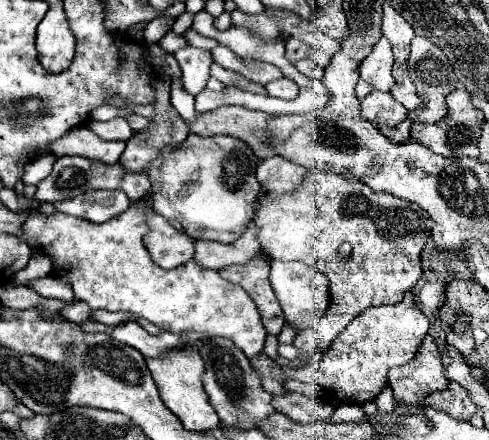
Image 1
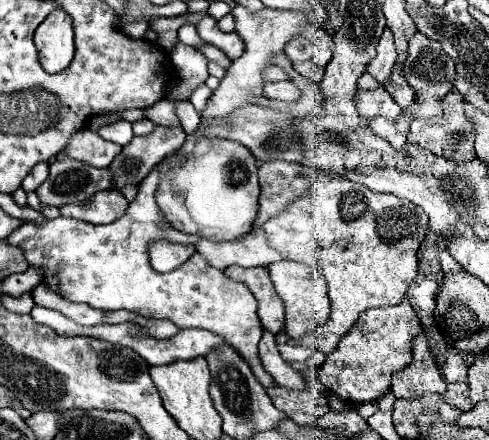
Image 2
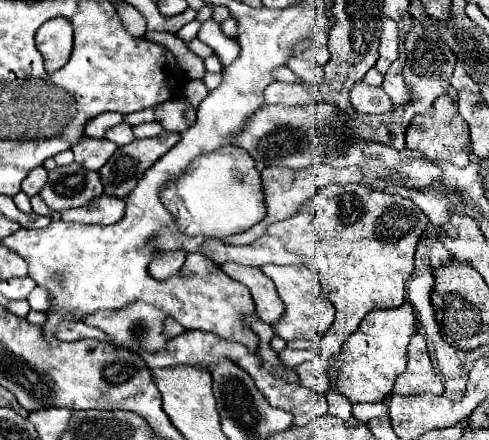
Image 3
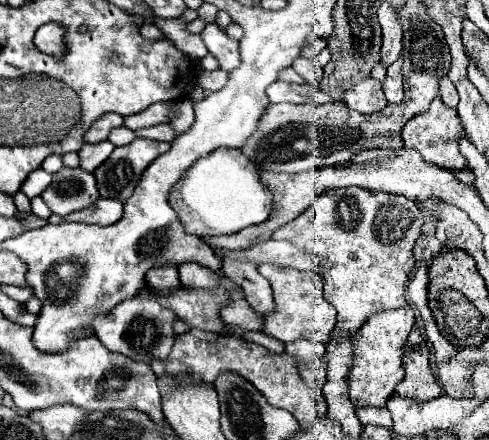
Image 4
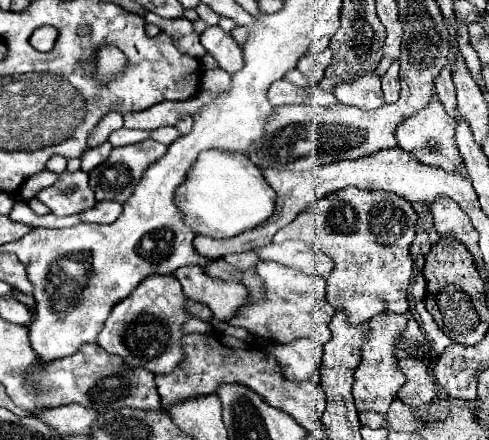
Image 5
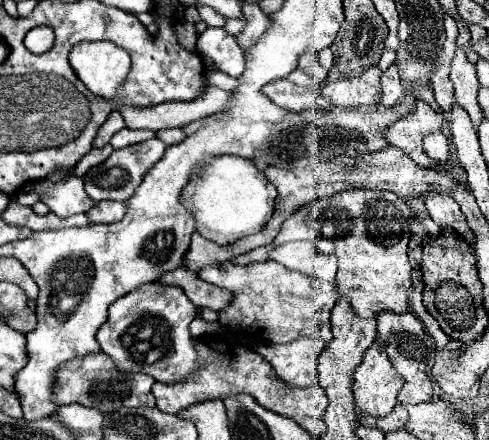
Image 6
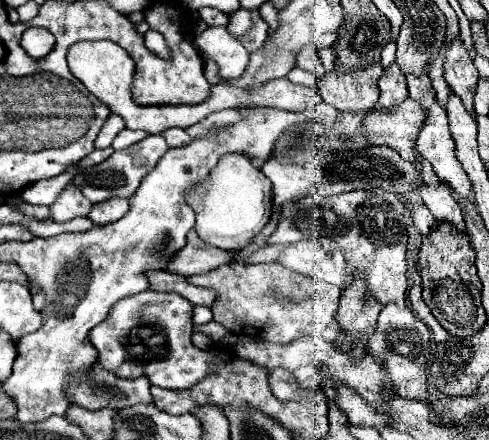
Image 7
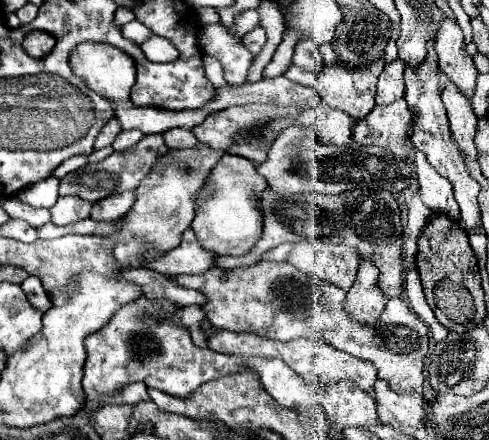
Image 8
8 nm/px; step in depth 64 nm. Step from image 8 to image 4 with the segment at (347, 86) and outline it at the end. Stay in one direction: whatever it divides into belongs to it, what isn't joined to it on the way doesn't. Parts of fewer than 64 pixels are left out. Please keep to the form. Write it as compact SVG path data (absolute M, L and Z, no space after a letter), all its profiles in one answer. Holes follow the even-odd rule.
M366 76L366 80L356 82L352 88L344 90L342 102L362 114L372 114L386 106L382 84L370 76Z

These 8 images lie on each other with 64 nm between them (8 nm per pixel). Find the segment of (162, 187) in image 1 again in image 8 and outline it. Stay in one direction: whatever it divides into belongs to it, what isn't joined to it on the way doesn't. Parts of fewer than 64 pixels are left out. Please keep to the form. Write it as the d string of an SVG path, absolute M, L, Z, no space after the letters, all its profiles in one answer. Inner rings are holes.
M224 154L214 166L208 182L196 194L195 218L191 228L200 246L216 256L244 256L250 252L264 232L256 200L266 186L266 180L256 172L256 166L250 160Z

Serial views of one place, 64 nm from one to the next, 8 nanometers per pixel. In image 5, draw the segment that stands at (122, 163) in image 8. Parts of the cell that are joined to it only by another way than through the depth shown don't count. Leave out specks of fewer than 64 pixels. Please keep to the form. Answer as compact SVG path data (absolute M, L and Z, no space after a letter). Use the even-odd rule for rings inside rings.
M144 140L138 144L130 144L130 146L122 146L122 148L114 148L112 154L108 156L106 162L102 162L100 166L96 166L90 172L90 188L96 196L96 200L116 200L116 202L126 202L132 192L134 186L140 182L144 170L154 164L156 160L160 160L166 154L166 146L156 142L156 140Z

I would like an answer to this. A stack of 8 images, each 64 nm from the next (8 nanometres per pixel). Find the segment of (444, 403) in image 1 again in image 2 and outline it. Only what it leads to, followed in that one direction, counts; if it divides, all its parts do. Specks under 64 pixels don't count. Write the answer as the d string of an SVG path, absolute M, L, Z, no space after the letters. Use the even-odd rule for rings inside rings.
M454 382L454 384L448 384L448 390L444 392L444 400L450 404L450 406L456 406L460 410L470 410L472 406L470 400L468 400L468 390L466 390L466 384L462 382Z

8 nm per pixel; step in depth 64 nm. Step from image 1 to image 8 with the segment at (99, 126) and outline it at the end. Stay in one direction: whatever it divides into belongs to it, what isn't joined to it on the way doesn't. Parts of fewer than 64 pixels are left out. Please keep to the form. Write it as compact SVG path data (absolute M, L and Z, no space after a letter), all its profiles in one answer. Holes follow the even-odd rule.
M124 130L116 136L112 146L114 146L114 150L128 150L130 146L138 144L142 138L144 138L144 132L140 132L140 130Z

